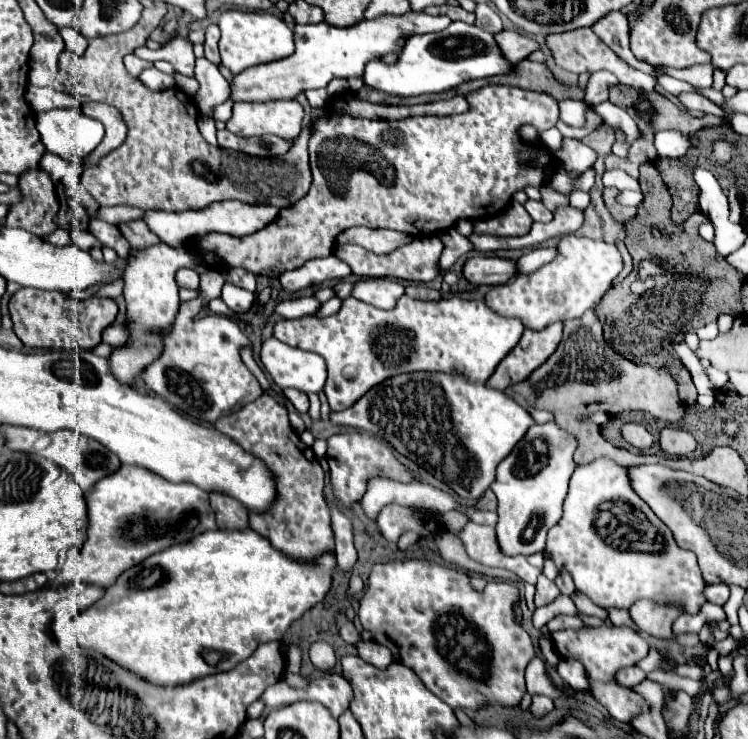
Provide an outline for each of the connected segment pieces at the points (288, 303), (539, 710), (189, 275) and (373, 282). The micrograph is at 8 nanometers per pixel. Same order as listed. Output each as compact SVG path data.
M299 297L299 299L285 299L277 301L273 307L273 313L283 319L299 319L305 315L311 315L315 309L319 309L319 301L315 297Z
M535 695L533 703L529 707L529 711L535 719L543 719L551 709L553 709L553 701L549 697L543 697L543 695Z
M179 269L176 273L175 279L179 288L188 288L193 290L199 289L200 277L191 269Z
M361 279L353 285L351 297L371 303L379 309L391 309L405 293L405 287L393 279Z

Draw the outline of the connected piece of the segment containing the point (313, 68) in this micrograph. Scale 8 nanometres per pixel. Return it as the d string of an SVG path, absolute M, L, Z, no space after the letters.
M409 11L401 17L381 17L375 21L363 21L353 27L331 27L327 23L297 25L294 31L295 53L291 57L255 65L229 81L231 101L275 101L275 99L295 99L299 91L327 87L335 77L355 77L363 73L365 61L369 57L381 57L385 51L401 51L405 37L411 33L433 33L443 31L451 23L449 17L431 17L427 13Z

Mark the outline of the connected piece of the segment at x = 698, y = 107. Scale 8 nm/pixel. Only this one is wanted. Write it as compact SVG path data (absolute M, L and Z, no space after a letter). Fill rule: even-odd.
M681 93L679 99L681 99L681 103L685 105L685 109L689 109L689 111L713 113L713 115L717 115L717 117L721 117L721 119L729 117L721 107L717 107L713 101L709 101L707 97L703 97L703 95L699 95L699 93Z

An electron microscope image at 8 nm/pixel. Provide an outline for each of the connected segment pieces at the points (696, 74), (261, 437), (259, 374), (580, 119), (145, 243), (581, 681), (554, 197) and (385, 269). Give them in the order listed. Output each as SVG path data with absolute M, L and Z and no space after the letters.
M711 64L695 65L687 69L660 67L658 72L669 76L675 76L675 78L687 81L699 88L709 88L713 84L714 68Z
M263 393L257 401L223 417L223 421L217 421L215 429L235 439L243 449L261 457L275 473L279 497L265 515L251 515L251 529L267 537L275 549L301 563L315 563L315 559L333 553L335 535L331 529L331 513L323 497L325 473L315 459L315 453L301 443L297 433L291 429L287 409Z
M243 347L243 349L241 349L241 359L243 359L243 361L245 361L245 365L251 369L251 373L259 379L261 387L263 387L263 389L269 389L269 381L265 379L263 371L259 369L259 365L253 361L253 357L251 357L251 349L249 349L249 347Z
M565 99L559 101L559 117L563 123L571 127L585 127L585 117L587 117L587 105L583 99Z
M131 221L127 225L121 225L121 231L125 235L125 239L129 241L131 249L147 249L151 245L163 243L159 237L155 237L155 233L151 229L147 229L147 225L143 221Z
M572 658L561 659L561 663L557 667L557 673L570 687L587 687L583 665L578 660Z
M545 185L540 188L540 193L542 196L542 202L548 204L547 207L551 213L555 213L559 205L561 205L561 207L563 207L563 205L565 205L565 207L569 205L569 199L565 199L563 195L559 195L557 191L549 189Z
M415 237L411 243L387 255L377 255L373 251L363 249L361 245L339 245L335 247L333 255L343 259L351 267L351 271L359 277L399 277L407 281L433 281L439 275L441 251L443 251L443 245L439 237Z

